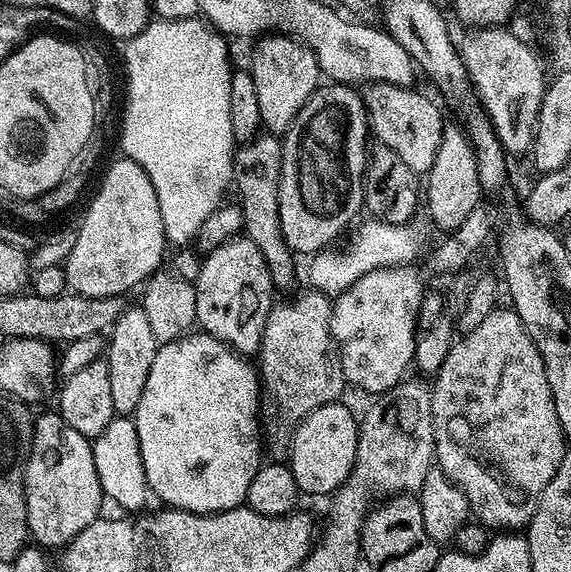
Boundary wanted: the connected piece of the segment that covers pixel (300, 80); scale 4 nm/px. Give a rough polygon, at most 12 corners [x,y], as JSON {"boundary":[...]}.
{"boundary":[[254,42],[262,128],[286,134],[321,84],[308,45]]}

